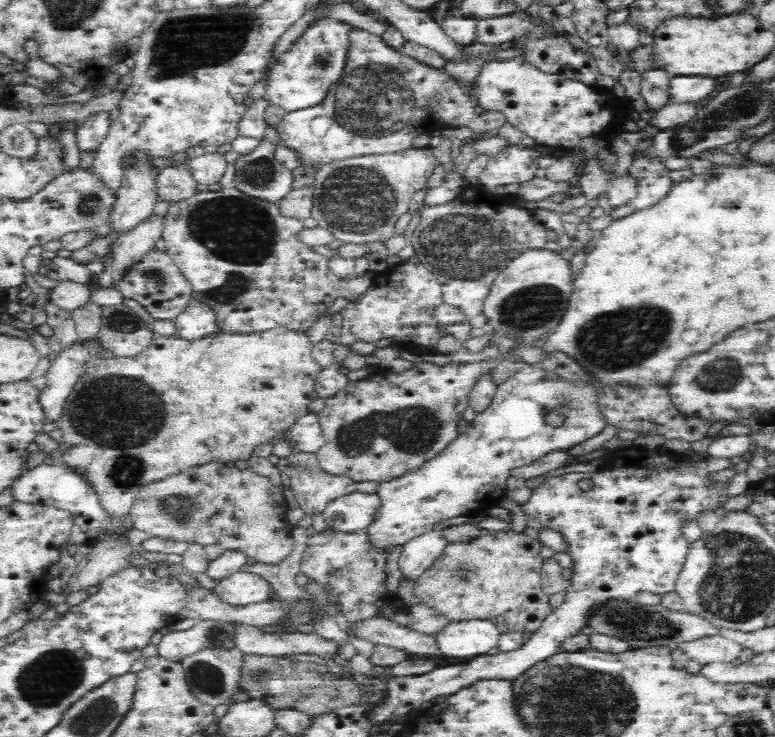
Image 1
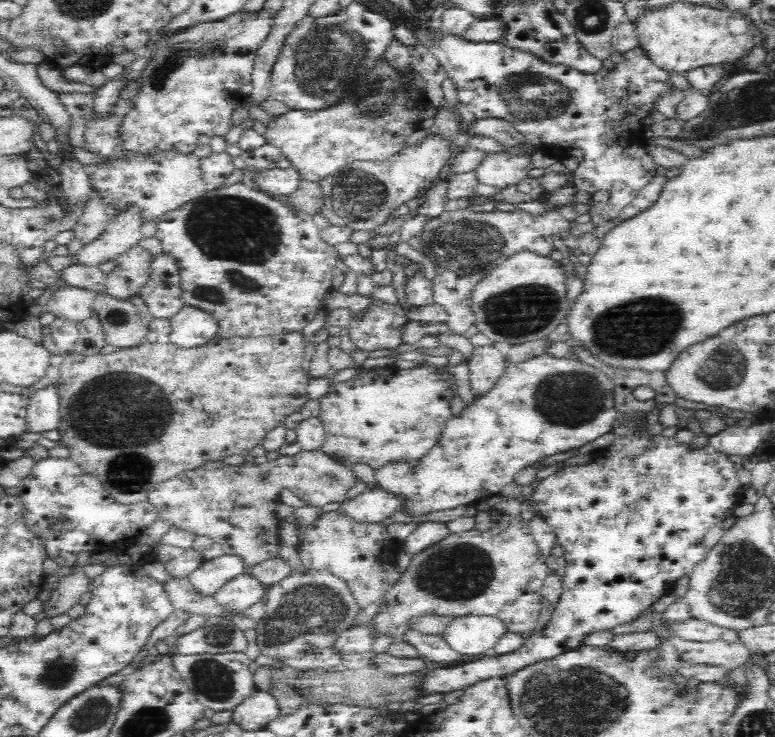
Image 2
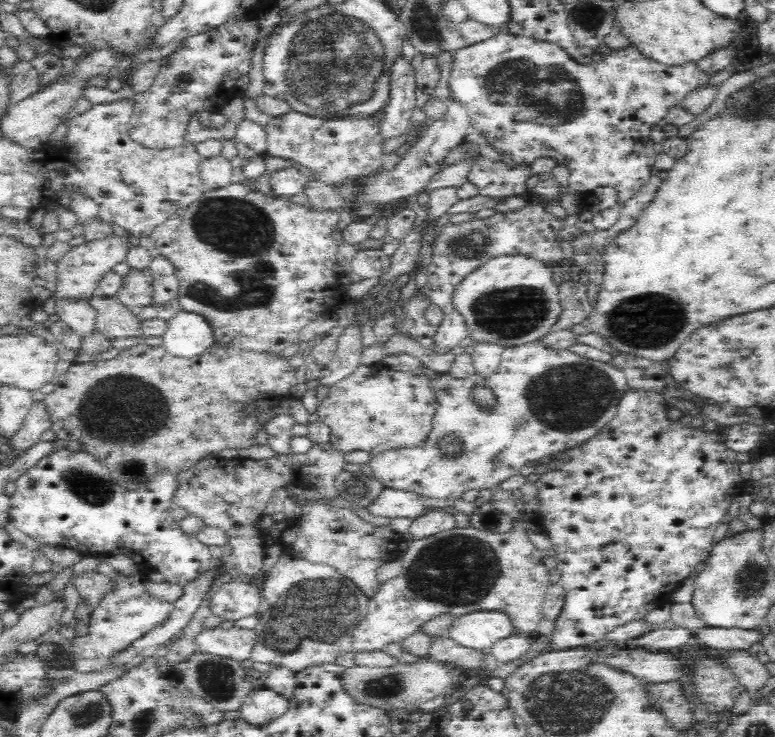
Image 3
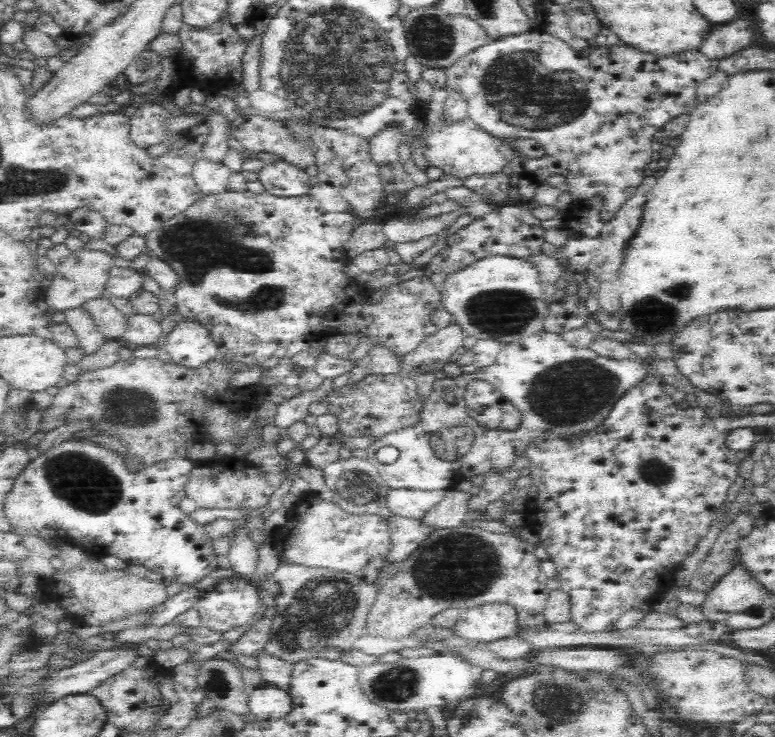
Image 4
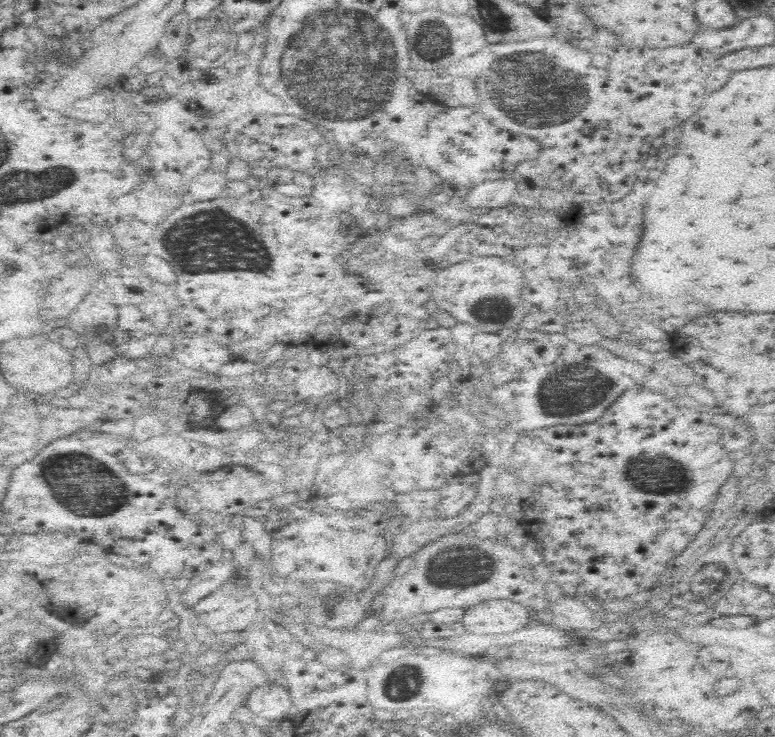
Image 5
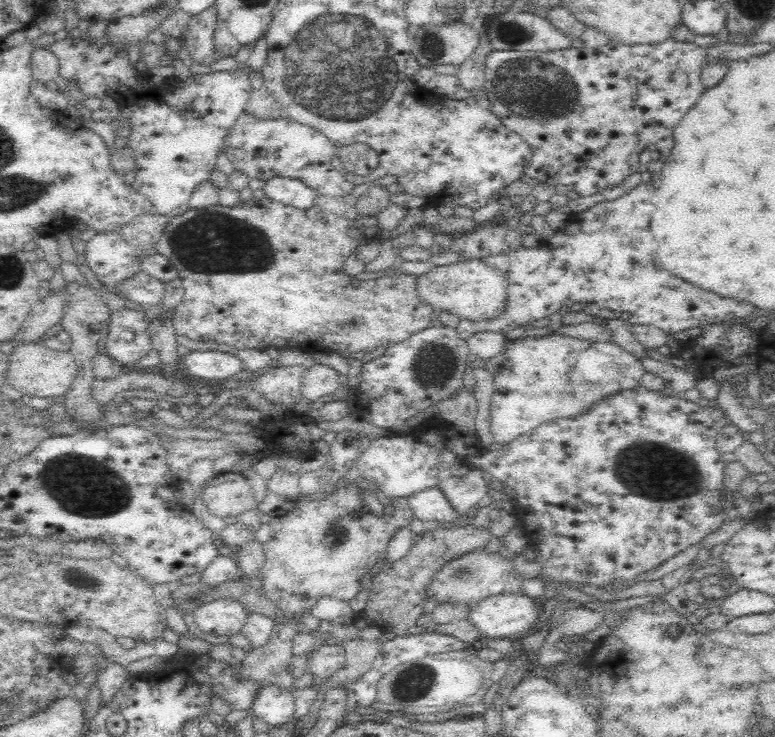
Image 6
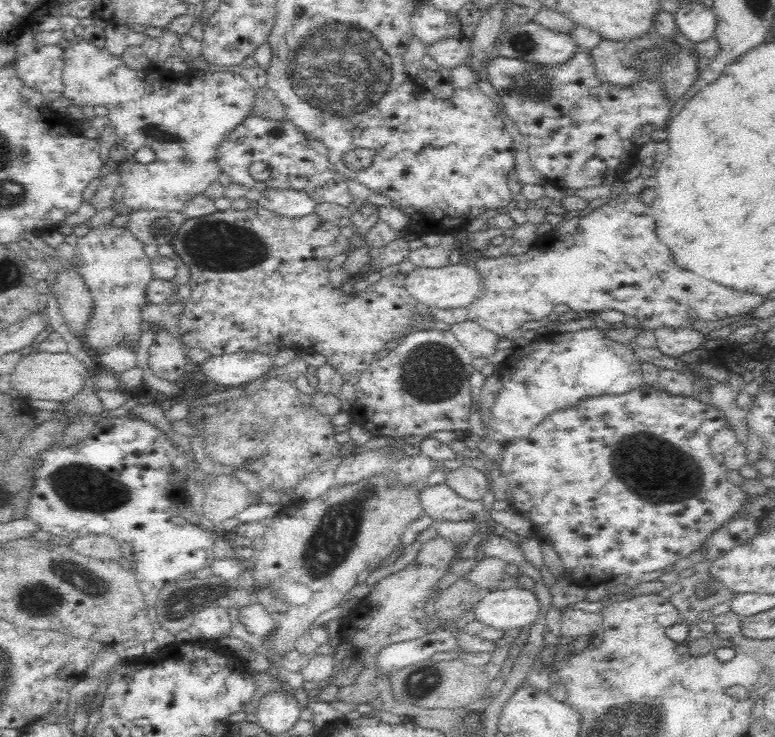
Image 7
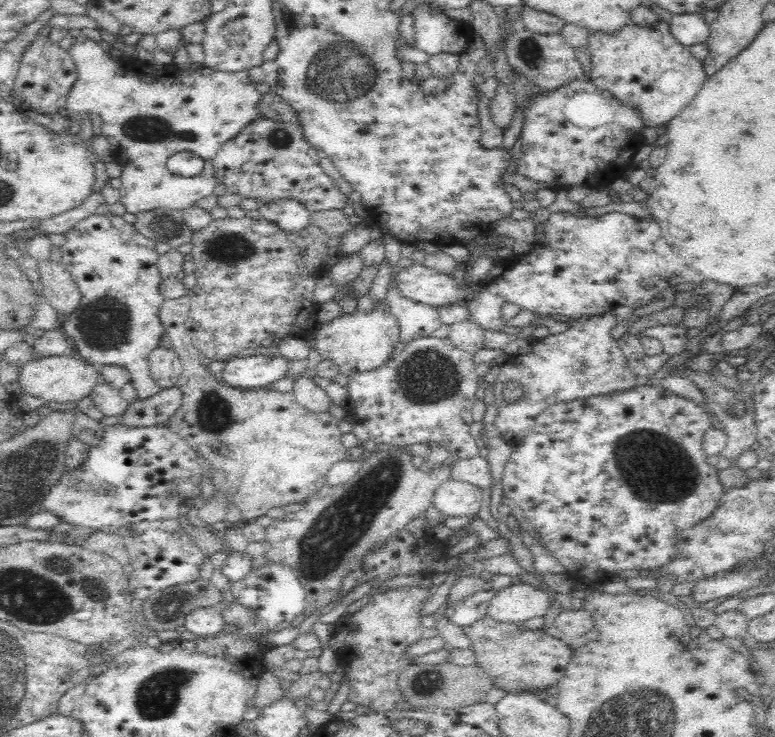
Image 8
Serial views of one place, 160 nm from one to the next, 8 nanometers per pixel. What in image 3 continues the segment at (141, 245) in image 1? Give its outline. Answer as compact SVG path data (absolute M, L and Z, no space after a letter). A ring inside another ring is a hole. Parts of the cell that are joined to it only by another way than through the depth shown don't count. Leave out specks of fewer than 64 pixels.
M130 268L130 272L124 276L124 286L118 292L116 300L128 309L138 311L144 306L152 305L152 277L149 269L138 270Z

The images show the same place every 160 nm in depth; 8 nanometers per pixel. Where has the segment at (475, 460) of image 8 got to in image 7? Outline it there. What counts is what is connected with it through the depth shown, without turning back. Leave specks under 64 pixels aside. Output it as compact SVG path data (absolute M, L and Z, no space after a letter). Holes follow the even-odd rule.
M464 465L445 474L445 483L458 495L468 500L482 500L489 490L490 478L487 472Z

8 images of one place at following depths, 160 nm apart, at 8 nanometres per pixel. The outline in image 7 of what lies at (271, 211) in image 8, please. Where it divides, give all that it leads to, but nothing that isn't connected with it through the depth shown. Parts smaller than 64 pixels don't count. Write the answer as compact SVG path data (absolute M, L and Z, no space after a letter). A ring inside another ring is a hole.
M268 190L262 194L262 198L257 200L257 206L264 206L276 215L297 218L307 216L315 210L317 202L312 200L309 194L296 192L296 190Z

